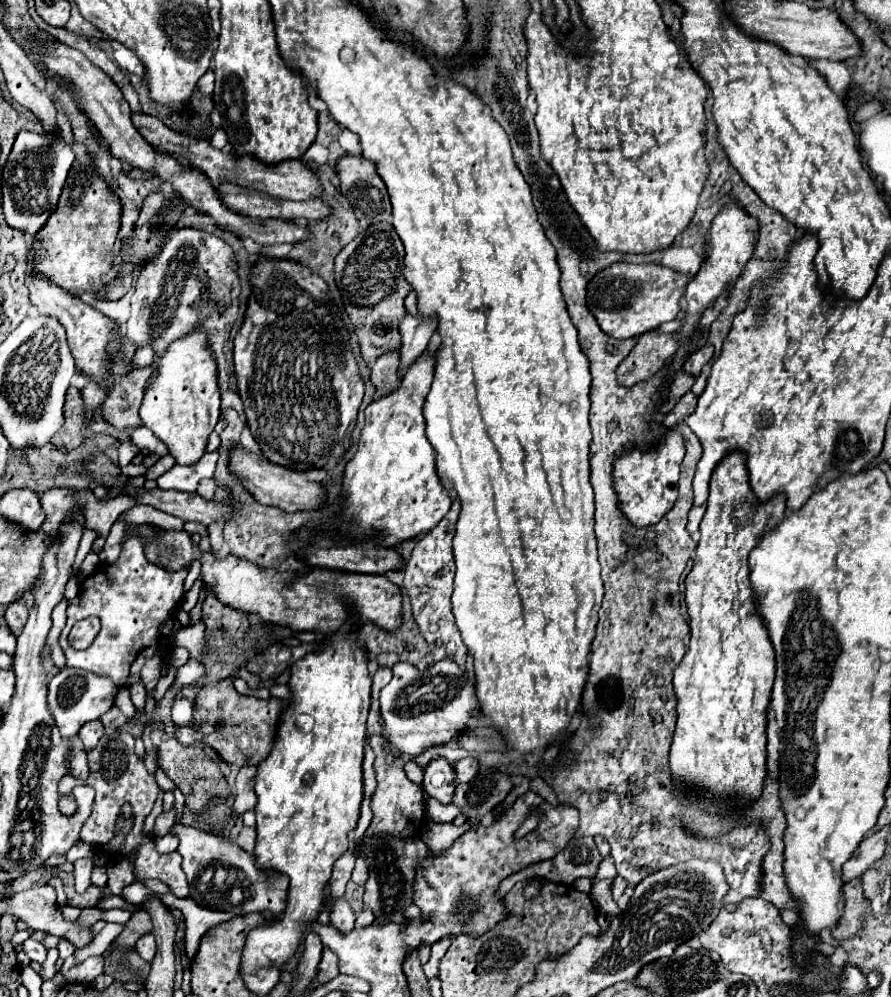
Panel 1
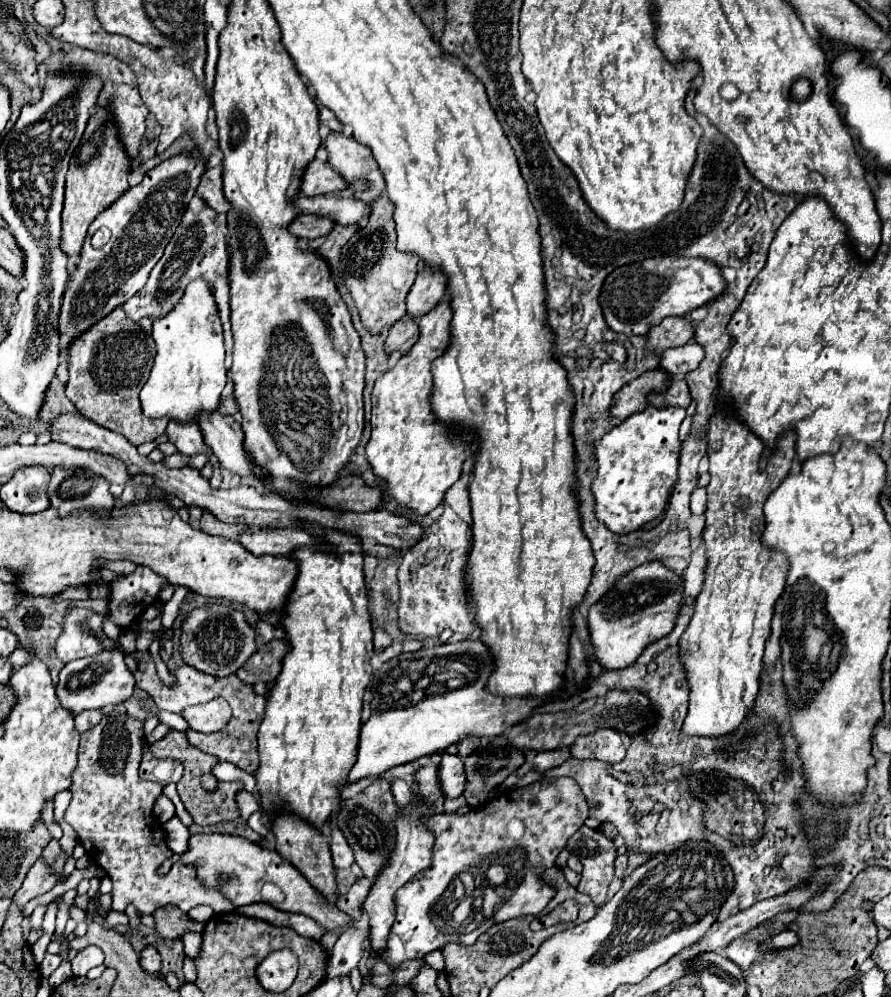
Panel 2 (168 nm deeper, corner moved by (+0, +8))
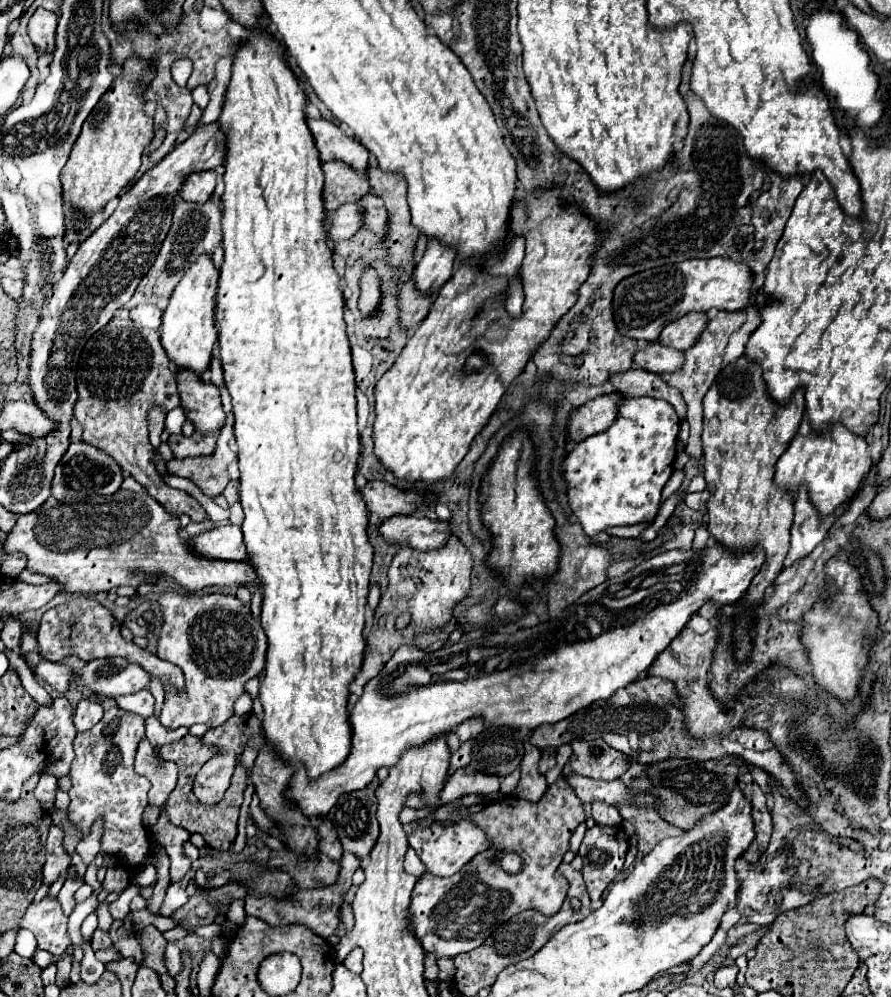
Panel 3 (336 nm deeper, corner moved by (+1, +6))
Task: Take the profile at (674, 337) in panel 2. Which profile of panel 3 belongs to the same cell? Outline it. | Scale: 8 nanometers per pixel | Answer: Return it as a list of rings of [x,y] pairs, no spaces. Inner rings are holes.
[[[705,313],[683,315],[681,319],[665,325],[665,329],[659,335],[659,343],[679,351],[687,351],[699,339],[701,331],[705,329],[705,323],[707,323]]]

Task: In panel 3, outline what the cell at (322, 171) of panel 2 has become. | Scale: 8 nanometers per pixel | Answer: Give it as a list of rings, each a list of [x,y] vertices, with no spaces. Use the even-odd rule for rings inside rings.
[[[343,161],[323,163],[323,173],[325,173],[323,185],[325,211],[335,211],[339,205],[353,203],[371,191],[367,175],[353,171]]]

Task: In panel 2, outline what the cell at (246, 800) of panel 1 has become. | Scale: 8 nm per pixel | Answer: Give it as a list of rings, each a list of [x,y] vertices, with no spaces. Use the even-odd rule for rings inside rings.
[[[240,791],[240,795],[238,795],[238,807],[240,807],[240,815],[242,815],[244,821],[248,821],[248,817],[250,817],[254,811],[260,809],[260,805],[258,805],[256,799],[254,799],[254,795],[248,793],[248,791]]]

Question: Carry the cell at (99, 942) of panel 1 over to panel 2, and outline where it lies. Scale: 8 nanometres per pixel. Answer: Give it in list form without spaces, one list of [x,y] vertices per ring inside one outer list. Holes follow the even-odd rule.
[[[128,713],[104,715],[96,727],[80,735],[78,767],[72,773],[72,787],[70,787],[72,801],[64,813],[64,821],[74,827],[80,845],[88,849],[86,855],[94,863],[98,863],[112,879],[114,883],[112,907],[120,907],[120,911],[124,911],[128,903],[134,903],[138,911],[142,911],[144,915],[150,915],[164,905],[176,905],[184,909],[184,913],[188,913],[196,905],[210,905],[214,913],[232,913],[234,905],[218,889],[204,887],[204,883],[198,879],[196,869],[192,865],[184,865],[178,861],[172,865],[168,875],[160,877],[156,873],[156,869],[168,857],[172,857],[172,851],[164,841],[164,829],[154,827],[154,815],[152,815],[154,801],[162,793],[162,787],[156,785],[154,781],[144,781],[138,775],[140,757],[142,757],[142,737],[144,737],[144,723],[136,717],[130,717]]]

